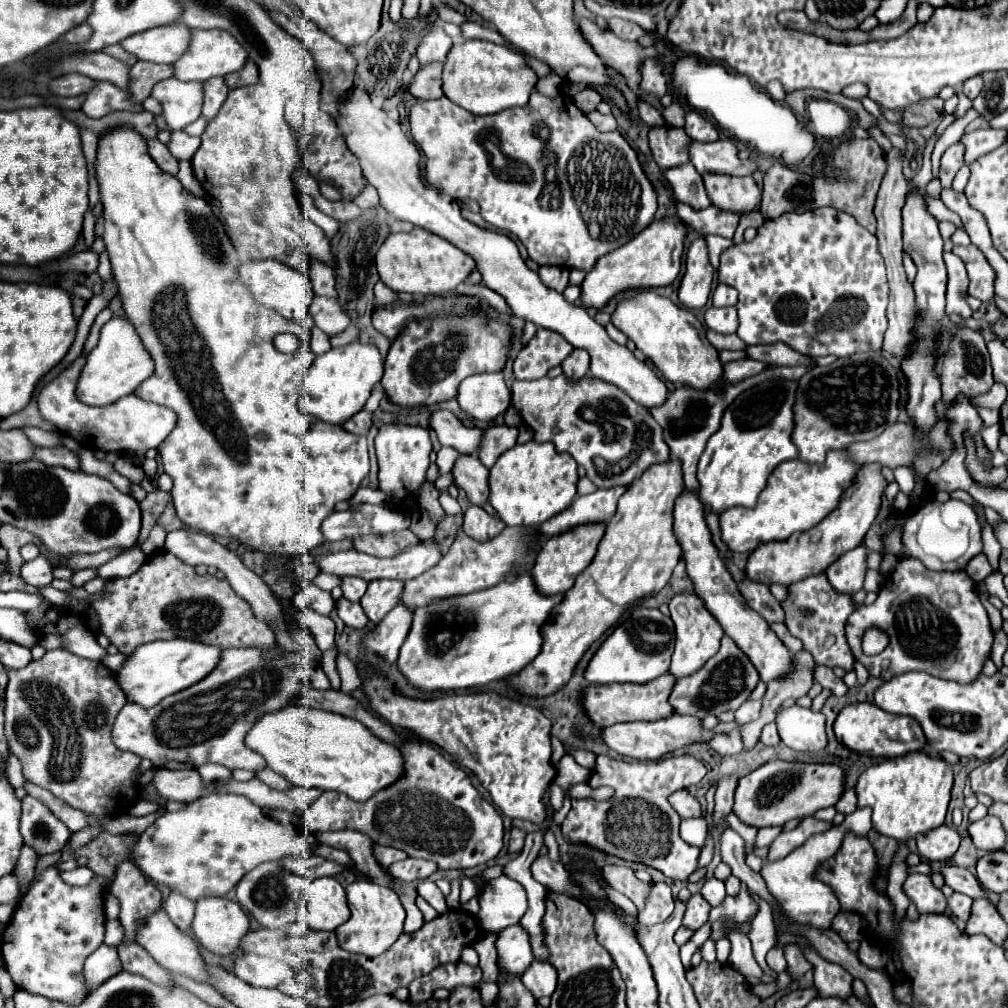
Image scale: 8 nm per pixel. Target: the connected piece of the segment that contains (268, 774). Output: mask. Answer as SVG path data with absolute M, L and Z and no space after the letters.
M269 767L259 769L259 771L255 773L255 777L257 777L257 779L261 779L263 783L271 785L273 789L287 789L287 787L289 787L289 783L285 781L285 777L279 777L279 775L277 775L273 769L269 769Z

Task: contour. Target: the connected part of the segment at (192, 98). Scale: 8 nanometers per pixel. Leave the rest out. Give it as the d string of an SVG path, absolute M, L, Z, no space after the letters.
M177 77L159 81L151 93L163 105L163 117L171 131L183 129L191 121L199 119L203 105L203 83L183 83Z

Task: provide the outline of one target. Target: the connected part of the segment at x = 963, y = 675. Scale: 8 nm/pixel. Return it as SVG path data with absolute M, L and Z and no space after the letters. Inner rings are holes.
M909 465L917 477L917 485L909 495L907 511L897 511L889 517L889 529L881 533L883 553L897 555L897 567L893 575L881 587L875 603L863 605L857 609L847 621L847 643L859 663L867 667L867 671L881 679L889 681L895 675L907 671L925 671L935 677L953 679L953 681L973 681L983 667L983 661L991 653L993 629L989 625L987 609L981 603L977 583L965 571L929 571L919 559L907 555L903 549L903 527L907 517L927 505L933 499L931 489L927 487L925 475L917 473L913 465ZM869 629L881 629L889 637L889 645L879 655L865 655L861 649L863 633Z

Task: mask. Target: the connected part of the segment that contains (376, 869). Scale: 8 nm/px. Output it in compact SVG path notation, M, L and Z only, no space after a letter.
M341 829L341 831L315 833L315 837L319 839L319 843L325 843L325 845L347 851L359 871L373 877L375 883L389 887L389 877L387 877L385 869L371 857L373 841L367 835L363 835L359 831L353 831L353 829Z

